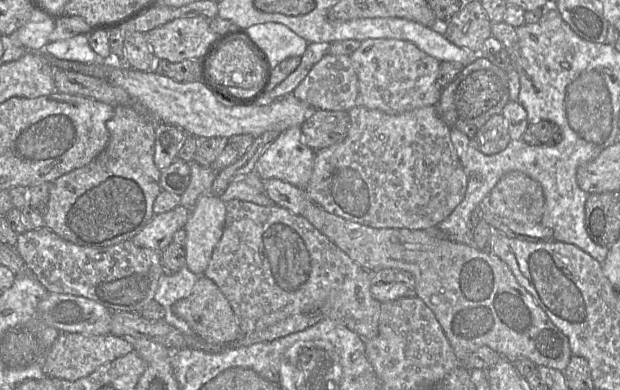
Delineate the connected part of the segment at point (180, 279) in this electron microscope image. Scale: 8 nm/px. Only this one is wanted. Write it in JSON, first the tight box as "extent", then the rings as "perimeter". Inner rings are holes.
{"extent":[154,265,199,334],"perimeter":[[[185,265],[173,275],[163,274],[155,293],[154,299],[161,304],[165,310],[164,320],[185,334],[192,332],[190,327],[184,320],[177,317],[172,309],[177,301],[190,294],[198,279],[199,276],[190,271]]]}

